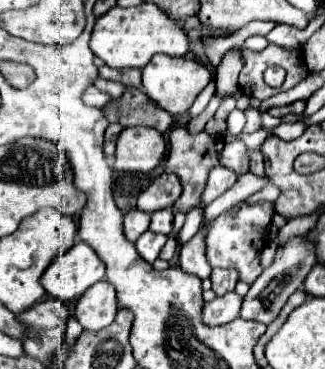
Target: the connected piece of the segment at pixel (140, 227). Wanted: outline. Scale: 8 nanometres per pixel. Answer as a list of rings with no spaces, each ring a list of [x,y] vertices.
[[[132,210],[124,216],[124,236],[130,242],[136,242],[150,226],[150,214],[140,212],[140,210]]]

